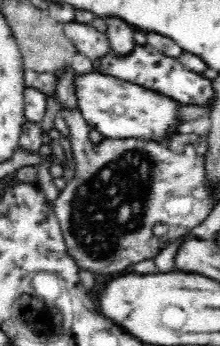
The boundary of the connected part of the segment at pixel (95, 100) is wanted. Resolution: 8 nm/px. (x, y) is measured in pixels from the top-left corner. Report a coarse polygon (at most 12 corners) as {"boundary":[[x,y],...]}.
{"boundary":[[96,72],[77,108],[106,138],[170,137],[178,102]]}

